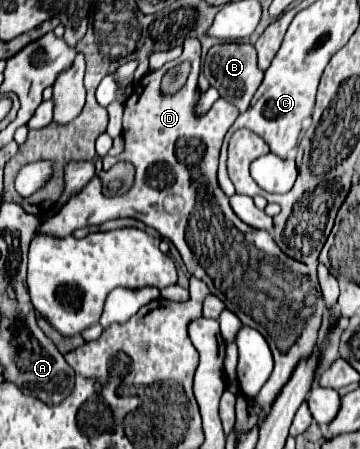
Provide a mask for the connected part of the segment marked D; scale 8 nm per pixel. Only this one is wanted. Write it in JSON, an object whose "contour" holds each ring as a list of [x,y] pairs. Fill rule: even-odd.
{"contour":[[[187,37],[185,39],[185,47],[179,59],[175,59],[175,63],[179,61],[191,61],[191,75],[185,83],[185,89],[181,89],[177,95],[171,97],[161,97],[161,95],[141,95],[141,97],[129,97],[125,101],[125,117],[123,117],[123,137],[125,137],[125,151],[119,157],[103,157],[103,169],[111,169],[117,161],[129,161],[135,167],[135,181],[131,185],[131,189],[123,195],[107,195],[103,191],[103,183],[101,179],[91,179],[89,185],[85,185],[81,189],[81,195],[75,195],[73,199],[69,199],[67,207],[61,207],[61,211],[49,219],[41,223],[41,231],[43,233],[51,233],[51,235],[71,235],[71,231],[79,229],[79,227],[87,227],[87,225],[101,225],[109,219],[117,219],[117,217],[135,217],[139,221],[143,221],[145,225],[157,229],[163,237],[171,239],[173,245],[179,249],[187,271],[191,275],[195,275],[197,279],[205,281],[211,287],[211,293],[215,297],[219,297],[229,311],[235,311],[235,315],[241,319],[243,325],[249,325],[257,331],[261,331],[261,335],[265,335],[271,351],[273,351],[273,359],[275,359],[275,369],[271,373],[271,377],[267,379],[267,383],[263,385],[263,389],[257,393],[257,397],[253,397],[253,401],[257,401],[257,407],[261,407],[261,417],[259,423],[265,419],[273,399],[277,399],[281,387],[285,385],[287,379],[291,379],[295,367],[299,365],[301,359],[307,359],[317,343],[317,333],[321,327],[321,291],[319,291],[319,283],[317,283],[317,275],[315,275],[315,287],[313,287],[313,277],[307,265],[289,259],[271,239],[271,235],[267,231],[259,231],[259,229],[249,229],[245,223],[241,223],[237,219],[237,215],[231,211],[229,207],[229,199],[223,195],[223,191],[217,185],[217,161],[219,161],[219,149],[223,143],[225,133],[229,131],[229,127],[235,123],[239,111],[237,107],[233,107],[231,103],[227,103],[225,99],[219,99],[215,105],[203,113],[197,115],[195,107],[199,101],[199,87],[197,87],[197,79],[201,73],[201,45],[199,39],[195,37]],[[179,139],[197,139],[203,145],[203,153],[199,159],[187,161],[193,147],[183,149]],[[157,167],[165,167],[163,171],[155,171]],[[167,197],[181,197],[183,199],[183,211],[187,213],[187,217],[183,217],[183,211],[179,213],[169,213],[165,209],[165,199]]]}

